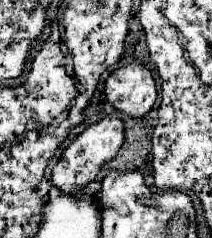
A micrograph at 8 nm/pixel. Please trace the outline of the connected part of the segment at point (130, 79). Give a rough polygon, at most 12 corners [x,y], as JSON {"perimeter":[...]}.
{"perimeter":[[132,62],[108,76],[116,110],[144,118],[156,102],[148,68]]}

